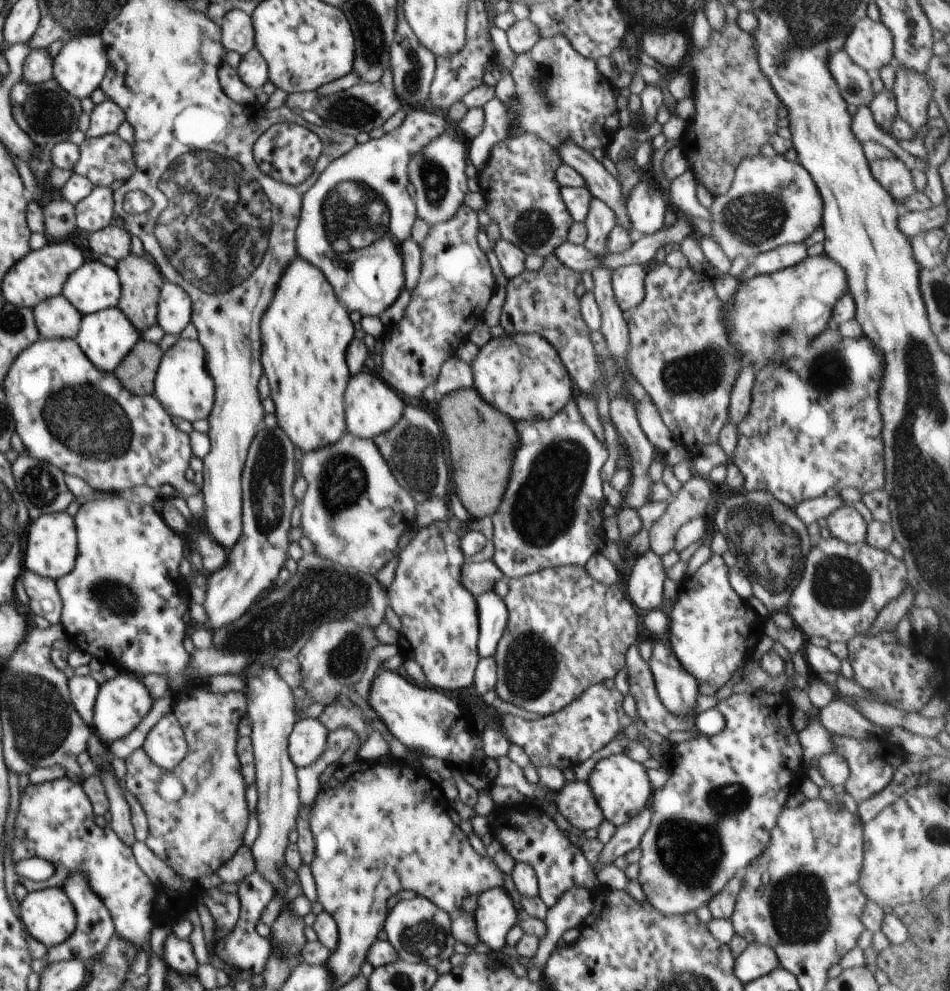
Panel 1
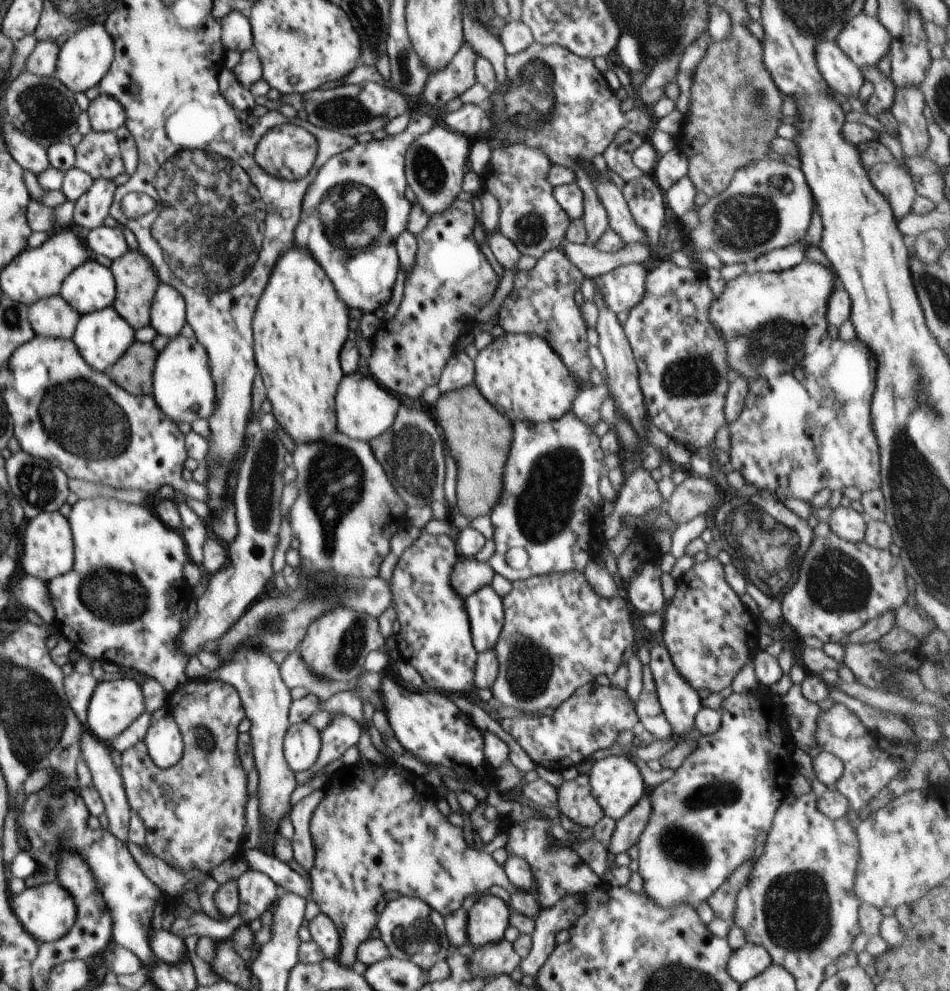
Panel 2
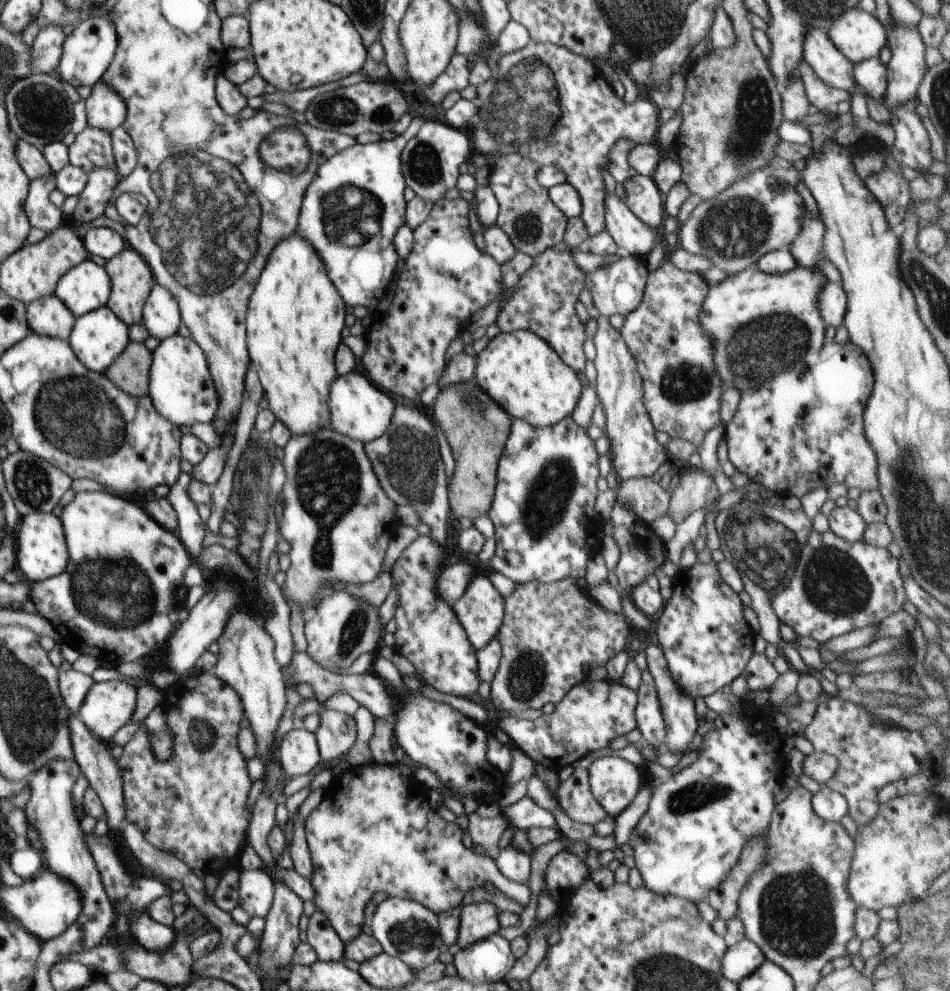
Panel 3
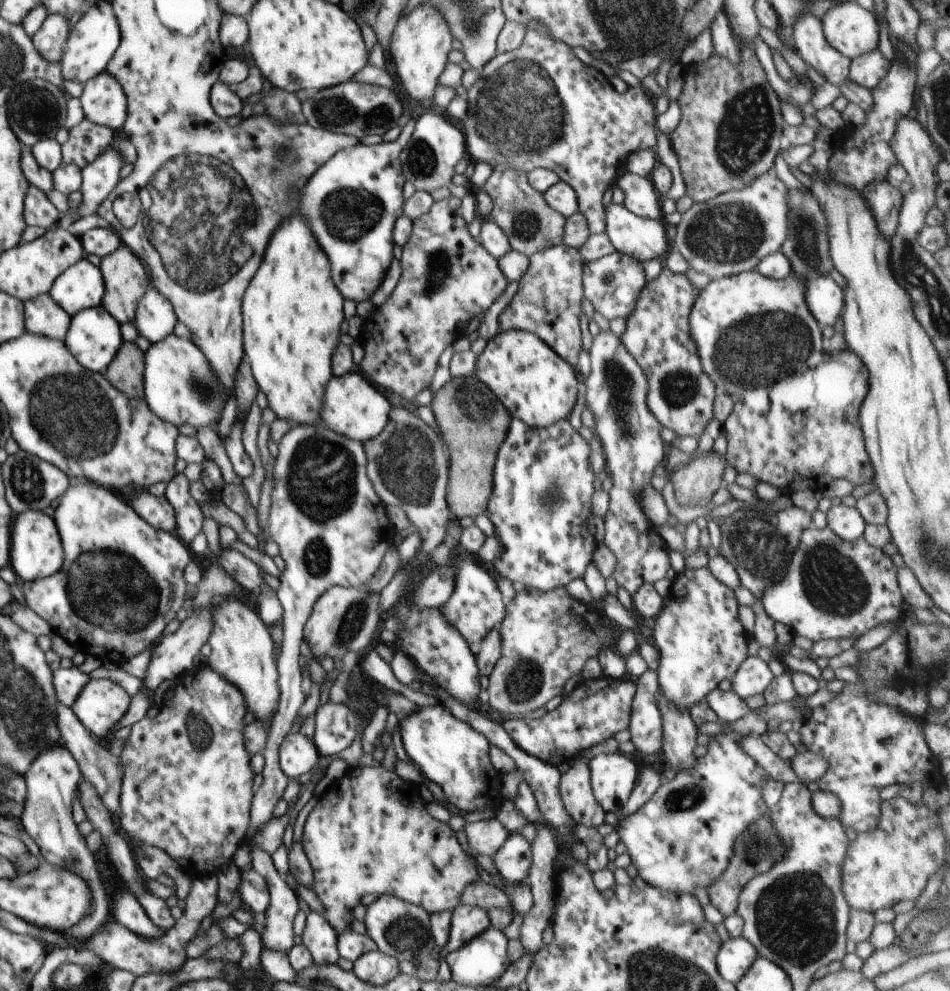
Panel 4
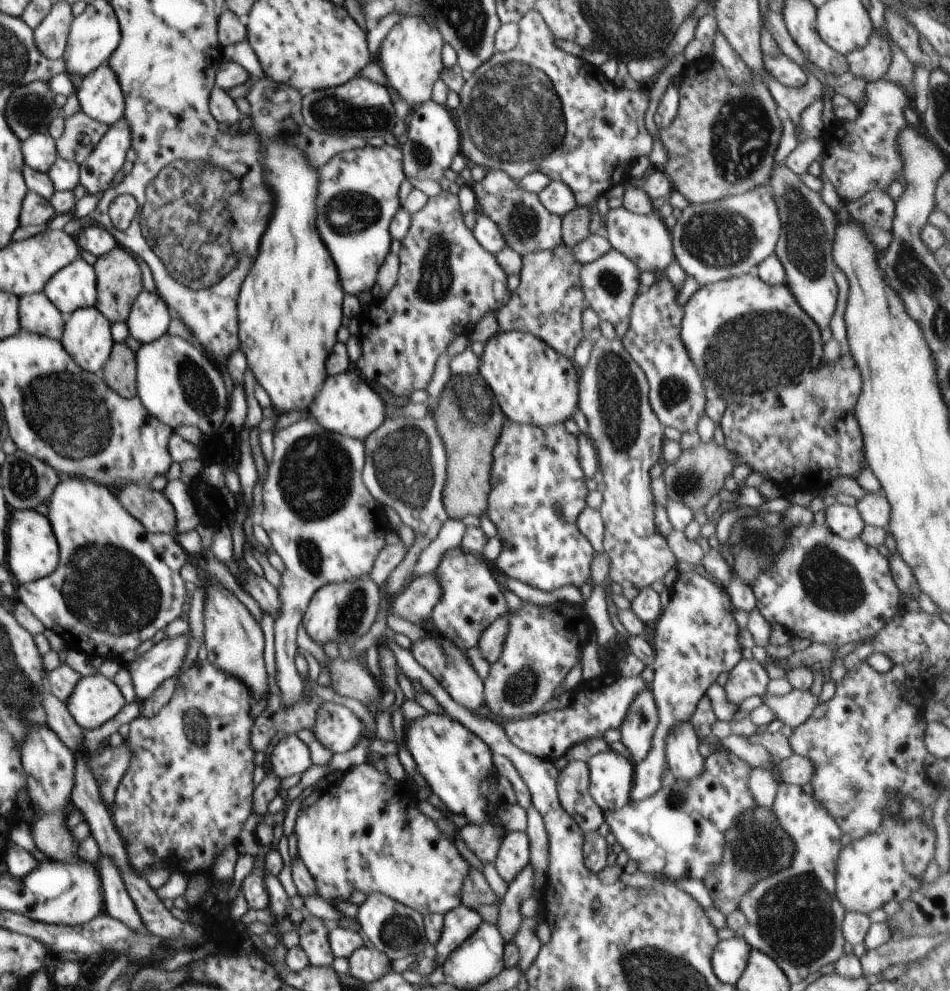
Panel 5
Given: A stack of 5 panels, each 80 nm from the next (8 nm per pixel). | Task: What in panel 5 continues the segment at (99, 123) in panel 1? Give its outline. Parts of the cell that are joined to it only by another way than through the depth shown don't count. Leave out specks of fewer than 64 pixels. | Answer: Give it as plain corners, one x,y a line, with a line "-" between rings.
108,62
83,78
77,88
81,111
112,126
125,116
125,98
116,73

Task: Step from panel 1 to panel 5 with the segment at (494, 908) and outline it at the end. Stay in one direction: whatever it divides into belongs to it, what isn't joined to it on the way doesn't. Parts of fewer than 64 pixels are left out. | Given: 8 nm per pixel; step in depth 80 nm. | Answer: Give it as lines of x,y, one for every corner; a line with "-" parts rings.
459,905
444,914
440,940
434,944
434,964
442,966
471,934
478,930
483,920
475,909

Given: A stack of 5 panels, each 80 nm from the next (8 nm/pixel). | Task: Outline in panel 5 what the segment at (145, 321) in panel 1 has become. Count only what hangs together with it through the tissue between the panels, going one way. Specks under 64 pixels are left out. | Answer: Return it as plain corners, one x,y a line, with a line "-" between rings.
120,246
114,247
108,254
98,257
93,265
97,274
97,301
95,307
113,322
127,322
133,302
144,290
142,270
133,255

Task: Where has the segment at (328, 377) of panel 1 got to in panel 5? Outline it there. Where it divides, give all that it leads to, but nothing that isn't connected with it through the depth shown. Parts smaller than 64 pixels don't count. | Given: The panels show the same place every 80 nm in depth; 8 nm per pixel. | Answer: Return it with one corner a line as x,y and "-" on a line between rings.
268,76
264,80
253,79
249,93
245,95
251,104
252,128
264,138
262,144
266,148
266,180
274,190
274,214
268,224
266,234
263,234
259,246
259,253
251,266
250,272
244,279
237,298
237,319
239,320
240,350
246,355
247,365
254,373
257,382
266,390
271,398
271,404
278,412
283,414
290,410
306,410
310,413
316,395
326,380
326,361
332,346
336,344
338,328
342,326
342,298
344,292
341,282
336,274
334,262
328,254
328,249
314,226
316,218
316,196
318,196
318,172
308,168
306,158
300,150
284,144
280,146
280,130
282,136
288,132
297,132
297,128
305,124
301,113
303,92
291,86
274,82

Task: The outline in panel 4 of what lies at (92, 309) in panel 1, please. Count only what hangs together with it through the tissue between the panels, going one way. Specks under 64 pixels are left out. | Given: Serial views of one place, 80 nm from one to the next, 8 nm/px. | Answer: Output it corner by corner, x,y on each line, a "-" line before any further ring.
84,258
67,268
53,282
49,295
71,316
101,306
105,280
99,266

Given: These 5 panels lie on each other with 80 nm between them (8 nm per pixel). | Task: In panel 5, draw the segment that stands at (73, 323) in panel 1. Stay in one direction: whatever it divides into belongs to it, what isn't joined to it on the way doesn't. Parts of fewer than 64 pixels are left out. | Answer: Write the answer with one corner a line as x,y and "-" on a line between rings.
42,292
19,298
19,319
24,331
61,340
66,318

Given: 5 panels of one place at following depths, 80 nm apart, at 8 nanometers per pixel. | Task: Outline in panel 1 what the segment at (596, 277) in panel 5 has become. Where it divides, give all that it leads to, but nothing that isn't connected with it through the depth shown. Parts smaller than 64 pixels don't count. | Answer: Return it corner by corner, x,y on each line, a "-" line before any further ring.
626,265
611,274
612,288
619,307
625,311
636,308
645,297
645,276
648,267

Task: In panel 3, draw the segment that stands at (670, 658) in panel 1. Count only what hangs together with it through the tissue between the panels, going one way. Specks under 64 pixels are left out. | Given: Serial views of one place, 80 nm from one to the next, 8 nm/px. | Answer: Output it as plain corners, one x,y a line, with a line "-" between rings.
660,645
649,646
645,653
647,656
648,669
652,673
657,688
661,713
663,714
663,719
665,722
666,736
668,738
667,750
675,753
684,752
684,750
688,748
694,734
697,733
697,728
699,727
700,723
697,719
695,699
688,696
680,688
680,685
677,685
672,673
669,671
665,654
663,653

